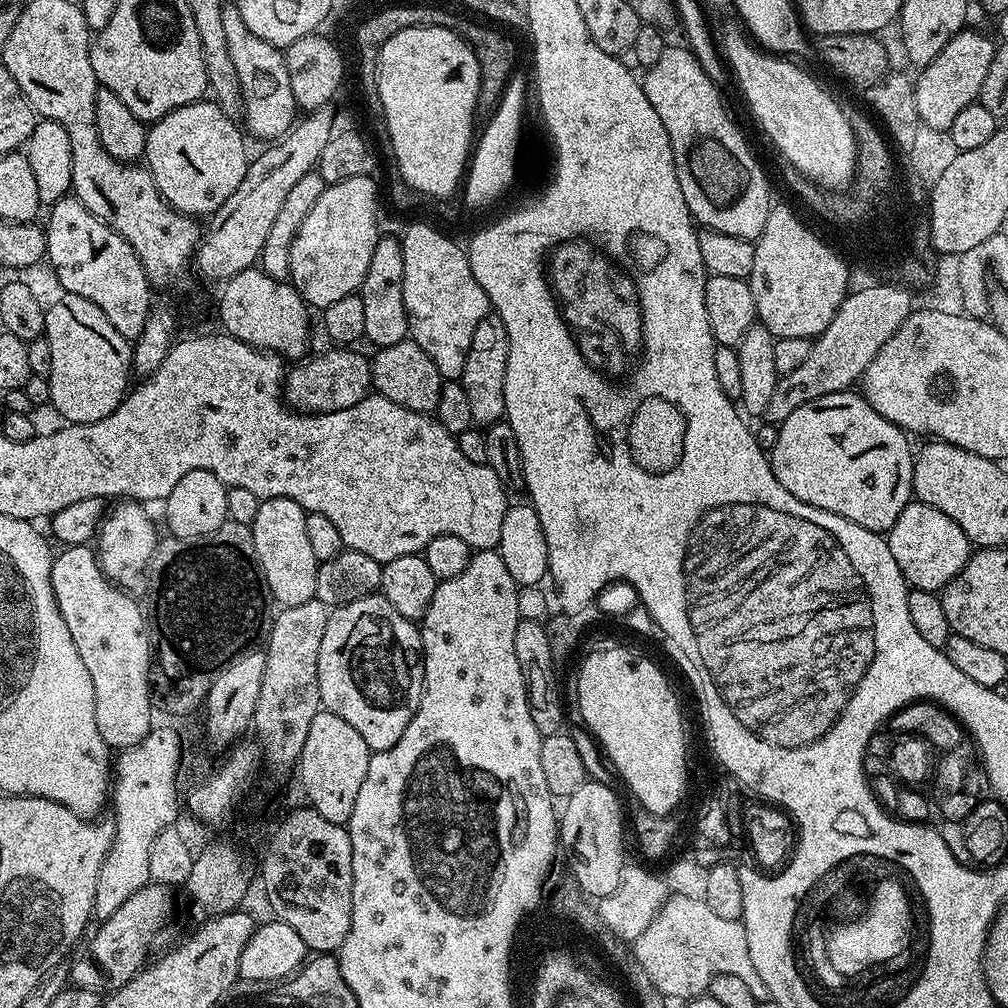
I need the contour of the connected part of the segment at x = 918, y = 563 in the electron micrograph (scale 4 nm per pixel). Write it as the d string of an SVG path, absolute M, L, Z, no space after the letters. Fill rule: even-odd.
M909 502L904 507L894 526L888 529L886 539L904 581L912 588L927 592L943 590L960 573L962 566L966 566L970 555L970 545L966 534L962 534L962 526L958 526L954 518L946 518L942 510L919 502Z

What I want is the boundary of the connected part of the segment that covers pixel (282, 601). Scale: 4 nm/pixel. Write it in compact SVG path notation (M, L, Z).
M290 498L261 500L258 514L251 524L256 562L260 565L263 587L267 595L277 600L277 605L289 608L310 602L316 594L318 561L306 535L308 513Z

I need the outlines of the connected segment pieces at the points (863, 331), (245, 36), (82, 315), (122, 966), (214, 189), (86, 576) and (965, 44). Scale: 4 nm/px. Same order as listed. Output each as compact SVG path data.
M878 282L865 290L853 289L835 311L830 325L812 343L809 357L790 374L779 377L771 404L764 418L767 423L779 425L806 402L826 394L847 391L852 382L861 379L866 366L894 333L908 320L914 310L913 293L903 285Z
M225 3L222 27L226 29L226 46L230 46L230 58L234 62L234 70L238 70L238 82L242 86L243 123L246 128L248 123L247 131L252 131L263 142L279 141L298 120L296 99L294 90L290 90L290 74L286 70L284 52L275 44L258 38L258 34L254 34L250 26L242 22L242 14L238 14L235 3Z
M66 292L44 314L43 339L50 346L50 404L56 407L61 421L69 424L89 424L106 418L124 401L130 391L128 375L133 375L133 345L118 330L110 318L81 296Z
M149 882L131 894L126 902L122 902L122 906L110 918L99 923L100 929L93 934L92 941L88 944L88 952L92 955L92 964L96 968L73 967L70 972L71 983L78 988L89 988L92 992L107 994L117 992L126 986L126 982L134 979L140 969L149 963L148 951L172 916L172 892L169 885Z
M202 99L176 108L148 128L143 159L157 190L175 212L193 218L211 217L218 206L238 190L238 182L242 182L248 169L250 155L244 149L245 133L236 123L219 104Z
M88 544L61 547L52 562L50 582L62 620L66 622L66 630L70 630L70 638L74 638L78 655L94 682L94 718L98 722L98 734L102 734L112 750L121 750L142 742L154 727L152 684L148 681L152 676L152 668L154 672L154 644L148 641L150 628L146 623L145 609L143 612L136 605L139 603L124 588L117 586L105 575L97 553Z
M961 30L957 36L950 38L950 42L942 46L942 54L938 54L934 62L923 65L919 69L920 77L914 80L914 102L918 106L918 114L926 126L939 132L947 132L961 110L979 101L982 81L996 53L995 39L991 40L984 32L968 31Z

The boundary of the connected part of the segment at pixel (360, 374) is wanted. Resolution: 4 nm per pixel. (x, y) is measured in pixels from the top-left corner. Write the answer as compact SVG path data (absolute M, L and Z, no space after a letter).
M332 346L329 347L329 352L320 352L317 356L312 357L310 360L305 359L303 362L305 364L300 364L297 368L289 367L287 369L286 375L284 377L284 387L282 389L282 395L285 404L288 405L289 409L295 410L301 414L315 414L317 412L337 412L338 410L346 410L347 408L353 408L358 402L362 402L364 397L369 395L370 389L372 388L372 365L370 363L369 357L363 356L362 353L356 352L360 350L349 350L344 346Z

